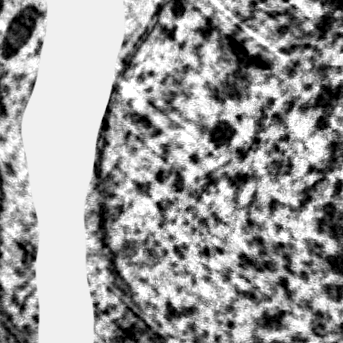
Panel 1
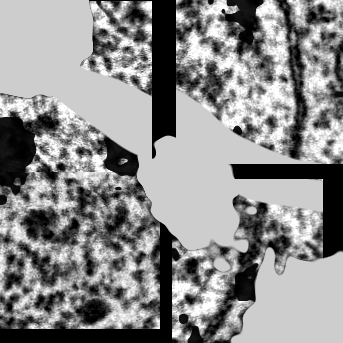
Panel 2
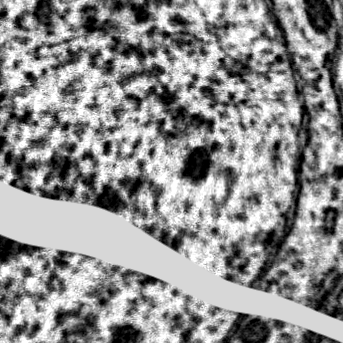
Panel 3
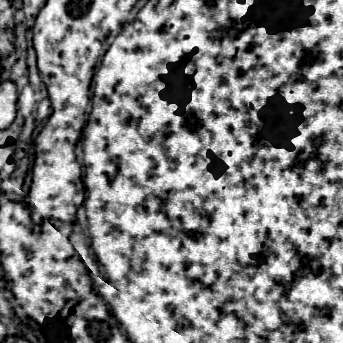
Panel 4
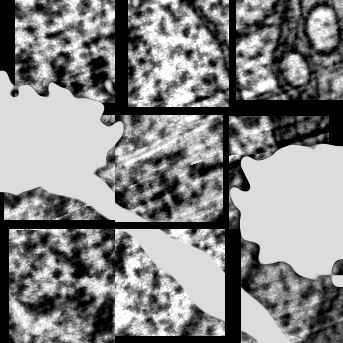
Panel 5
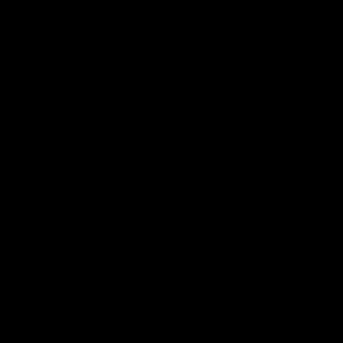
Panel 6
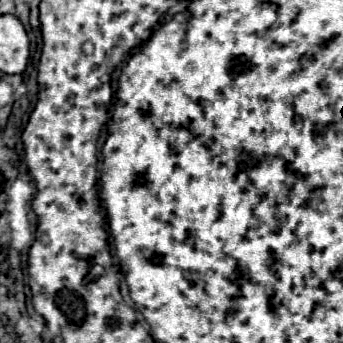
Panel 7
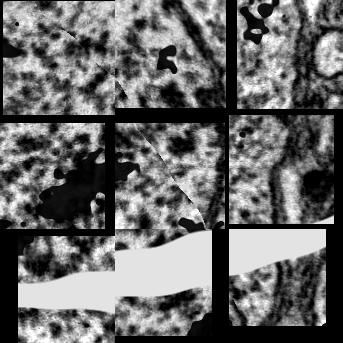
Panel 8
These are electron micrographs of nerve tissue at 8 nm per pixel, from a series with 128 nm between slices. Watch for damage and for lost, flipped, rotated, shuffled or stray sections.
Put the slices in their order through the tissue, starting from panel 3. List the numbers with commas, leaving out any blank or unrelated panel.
3, 1, 4, 2, 5, 8, 7

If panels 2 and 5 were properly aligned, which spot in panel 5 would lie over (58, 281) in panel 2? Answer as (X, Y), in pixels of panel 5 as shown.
(47, 317)

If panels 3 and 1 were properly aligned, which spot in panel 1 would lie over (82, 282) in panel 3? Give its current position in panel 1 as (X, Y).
(313, 285)

